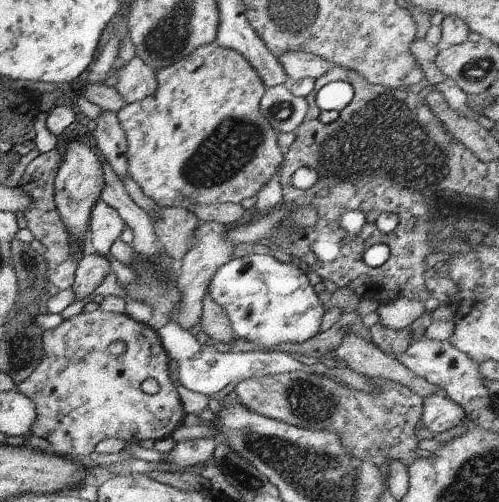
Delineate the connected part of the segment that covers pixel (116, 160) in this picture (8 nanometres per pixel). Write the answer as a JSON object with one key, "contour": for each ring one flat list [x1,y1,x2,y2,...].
{"contour":[[104,111,96,119,97,127,93,134,96,138,97,154,103,155,113,167,114,173,122,178,128,173,127,139,120,125,117,111]]}

